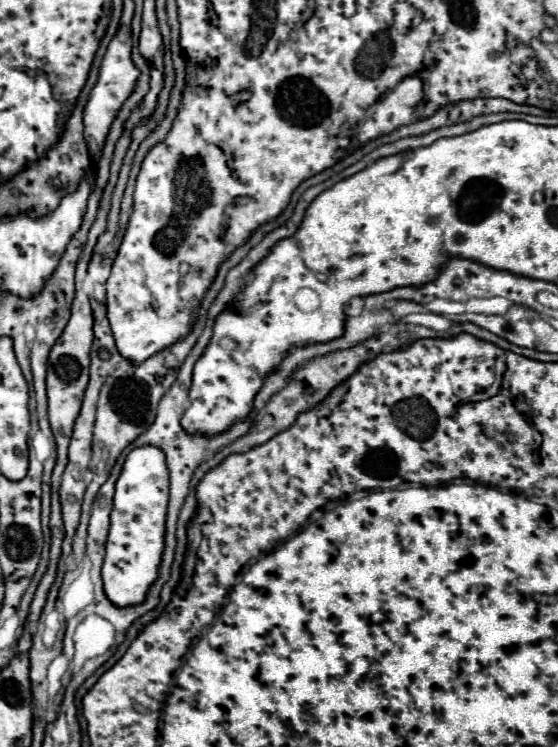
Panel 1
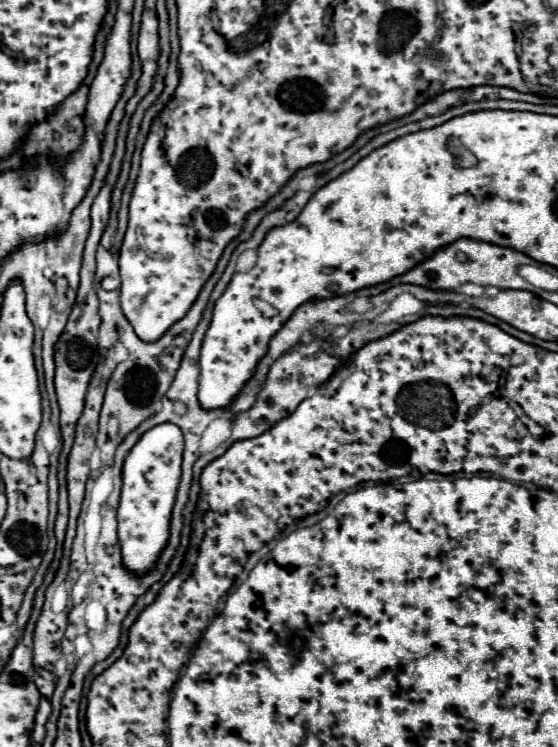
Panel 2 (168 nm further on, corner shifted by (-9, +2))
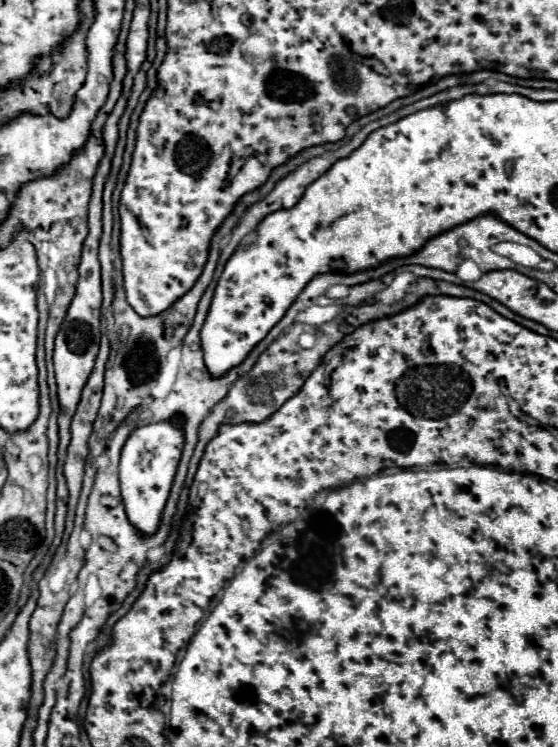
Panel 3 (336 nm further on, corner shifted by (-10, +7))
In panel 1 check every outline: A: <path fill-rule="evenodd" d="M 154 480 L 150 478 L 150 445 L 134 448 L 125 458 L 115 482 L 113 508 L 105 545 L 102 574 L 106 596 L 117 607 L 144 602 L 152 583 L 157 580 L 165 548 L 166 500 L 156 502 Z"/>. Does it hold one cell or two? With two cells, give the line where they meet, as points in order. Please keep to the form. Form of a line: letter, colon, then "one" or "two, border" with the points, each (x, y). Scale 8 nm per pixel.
A: one

